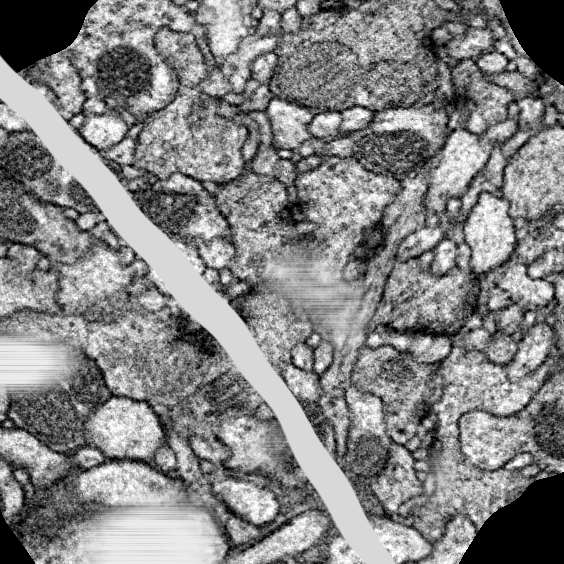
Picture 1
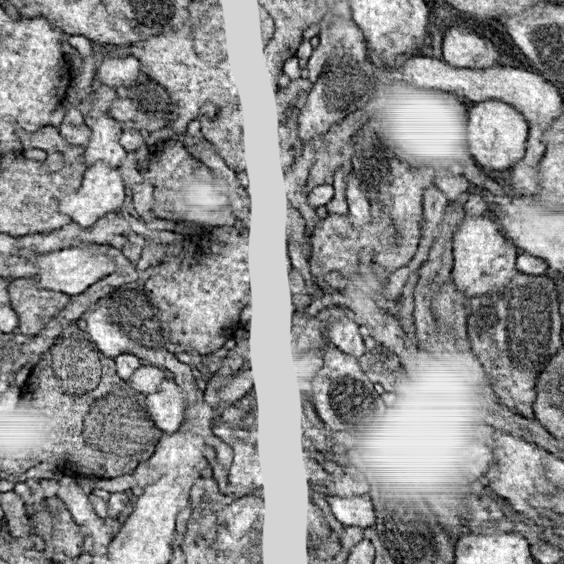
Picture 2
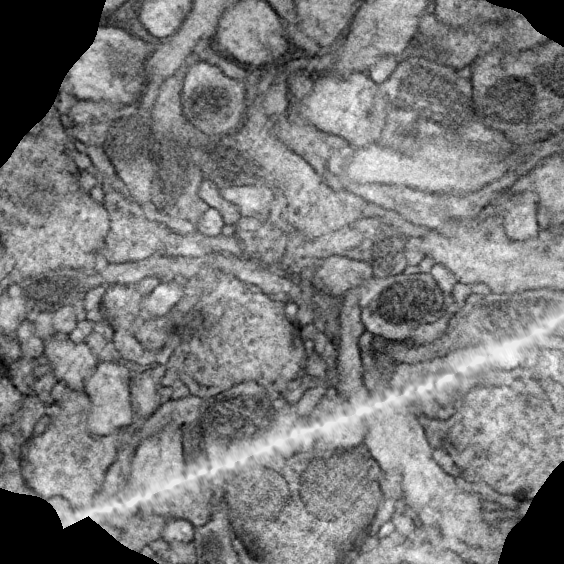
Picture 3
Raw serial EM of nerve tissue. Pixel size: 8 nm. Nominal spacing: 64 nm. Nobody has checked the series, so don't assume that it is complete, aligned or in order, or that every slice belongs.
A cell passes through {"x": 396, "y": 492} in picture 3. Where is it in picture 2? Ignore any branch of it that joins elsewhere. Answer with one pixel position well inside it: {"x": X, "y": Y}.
{"x": 145, "y": 476}

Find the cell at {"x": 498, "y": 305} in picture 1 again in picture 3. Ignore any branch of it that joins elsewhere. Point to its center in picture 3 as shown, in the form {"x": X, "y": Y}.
{"x": 79, "y": 334}

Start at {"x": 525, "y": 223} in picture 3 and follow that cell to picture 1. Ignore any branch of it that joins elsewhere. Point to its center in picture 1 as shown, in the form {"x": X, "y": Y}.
{"x": 26, "y": 256}

